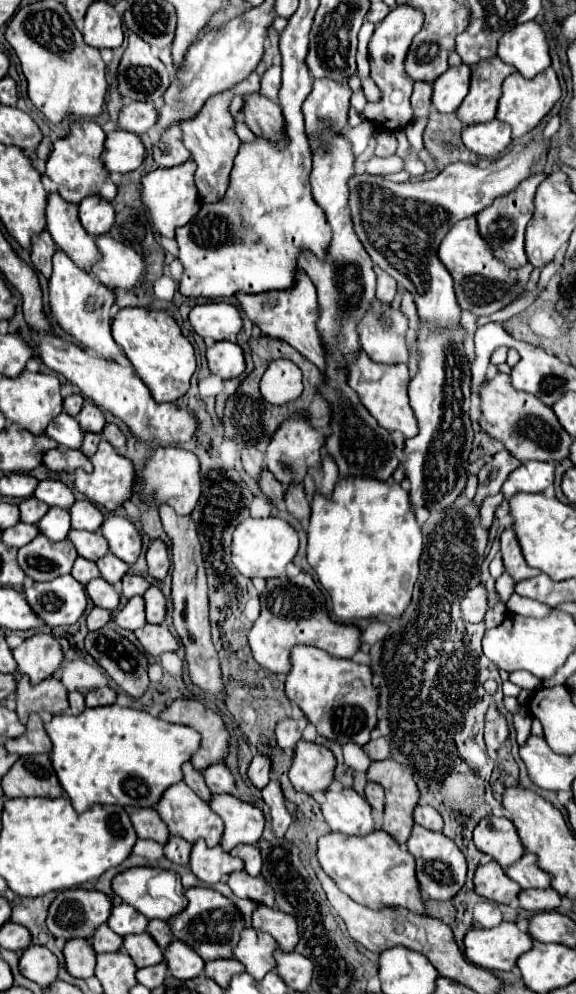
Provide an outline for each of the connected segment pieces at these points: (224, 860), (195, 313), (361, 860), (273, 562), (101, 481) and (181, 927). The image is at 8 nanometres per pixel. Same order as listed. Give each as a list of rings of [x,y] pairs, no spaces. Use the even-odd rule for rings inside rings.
[[[203,840],[193,844],[189,868],[205,884],[217,884],[229,878],[229,874],[243,870],[243,860],[231,856],[221,846],[209,848]]]
[[[209,302],[195,306],[189,314],[189,322],[201,338],[213,340],[233,338],[243,326],[239,310],[229,302]]]
[[[383,830],[355,838],[343,838],[343,834],[331,832],[319,838],[317,860],[321,868],[333,878],[339,890],[367,908],[381,910],[387,906],[401,906],[415,914],[427,914],[425,900],[415,876],[415,858]]]
[[[247,518],[243,520],[233,534],[231,560],[235,568],[247,578],[275,578],[285,574],[285,566],[293,560],[299,548],[299,538],[293,526],[281,518]]]
[[[101,440],[99,450],[95,456],[89,458],[93,462],[93,472],[87,474],[83,470],[75,470],[75,488],[87,496],[89,502],[99,504],[107,510],[117,510],[119,506],[123,506],[125,500],[129,500],[133,496],[133,486],[135,486],[135,468],[133,462],[127,460],[125,456],[119,456],[113,446],[105,440]]]
[[[189,888],[185,892],[185,896],[189,900],[189,906],[169,920],[173,936],[179,938],[181,942],[189,944],[191,948],[195,948],[197,954],[205,962],[219,960],[219,958],[231,958],[233,948],[239,942],[241,930],[245,928],[245,920],[241,916],[241,912],[237,910],[237,906],[213,888]],[[215,928],[217,928],[217,934],[215,934]]]

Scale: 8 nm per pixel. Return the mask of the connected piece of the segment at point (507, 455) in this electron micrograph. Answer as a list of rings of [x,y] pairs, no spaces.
[[[506,449],[499,450],[491,462],[487,462],[481,470],[479,470],[479,490],[475,496],[475,502],[483,502],[485,496],[489,494],[497,494],[503,486],[503,482],[507,480],[507,476],[519,466],[521,462]]]

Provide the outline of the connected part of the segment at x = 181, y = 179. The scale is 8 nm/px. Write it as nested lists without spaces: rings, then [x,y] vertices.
[[[189,160],[189,162],[183,162],[183,164],[173,166],[173,168],[157,168],[157,170],[149,172],[147,176],[143,176],[143,180],[141,180],[143,206],[147,206],[151,220],[161,236],[173,238],[175,228],[187,224],[199,212],[201,198],[199,198],[193,174],[195,174],[195,162]]]

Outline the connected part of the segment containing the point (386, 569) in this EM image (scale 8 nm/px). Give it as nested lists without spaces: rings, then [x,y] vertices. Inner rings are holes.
[[[347,476],[347,478],[339,478],[339,482],[335,484],[335,490],[333,490],[333,494],[329,498],[327,496],[323,498],[323,494],[319,494],[319,492],[313,494],[313,500],[311,500],[311,522],[309,522],[309,528],[307,528],[307,562],[315,570],[321,586],[331,594],[333,614],[341,622],[353,622],[355,618],[377,618],[379,614],[387,614],[389,618],[401,616],[403,610],[407,608],[407,602],[411,602],[413,586],[415,586],[415,580],[419,576],[419,556],[421,556],[421,552],[423,552],[423,536],[421,536],[421,528],[419,528],[419,524],[415,520],[415,514],[411,510],[409,494],[395,480],[381,482],[377,478]]]

